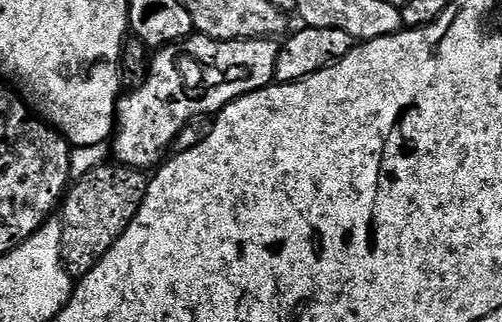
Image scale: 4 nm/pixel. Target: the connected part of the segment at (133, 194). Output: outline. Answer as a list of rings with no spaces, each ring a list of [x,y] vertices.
[[[105,164],[75,179],[62,202],[58,221],[62,228],[60,260],[73,279],[79,280],[99,264],[102,256],[126,232],[148,190],[148,178],[132,166]]]

